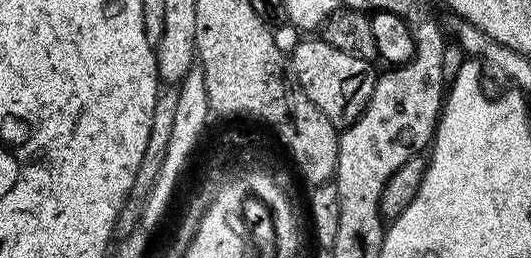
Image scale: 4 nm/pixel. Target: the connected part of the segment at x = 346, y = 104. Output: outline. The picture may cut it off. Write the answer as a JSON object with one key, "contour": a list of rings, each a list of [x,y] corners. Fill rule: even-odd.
{"contour":[[[309,36],[298,41],[291,51],[291,76],[307,92],[307,100],[327,116],[338,128],[349,126],[364,112],[371,100],[373,86],[377,83],[374,63],[359,55],[340,51],[324,41],[321,36]]]}

